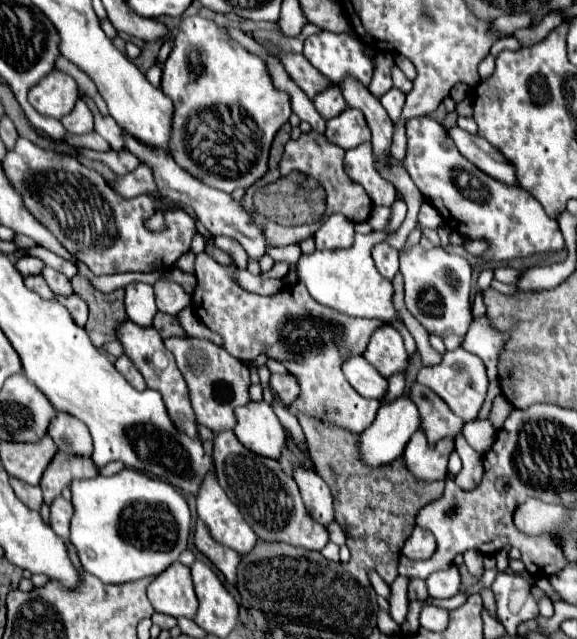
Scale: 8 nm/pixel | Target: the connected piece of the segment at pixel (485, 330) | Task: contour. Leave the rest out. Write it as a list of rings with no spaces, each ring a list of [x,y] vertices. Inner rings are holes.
[[[483,314],[479,318],[473,320],[473,326],[469,328],[469,334],[465,336],[463,348],[471,350],[473,354],[477,354],[485,366],[487,366],[487,374],[489,380],[497,378],[497,364],[499,364],[499,356],[505,350],[509,336],[495,330],[489,322],[489,316]]]

